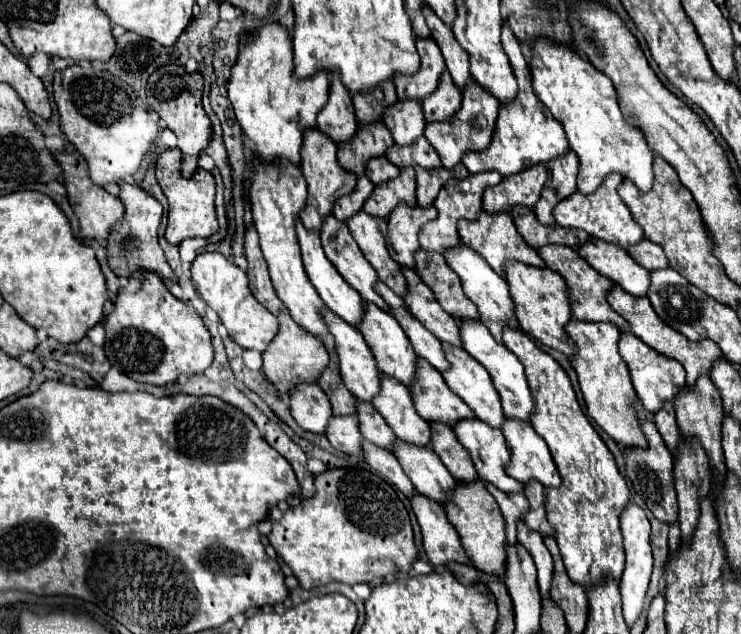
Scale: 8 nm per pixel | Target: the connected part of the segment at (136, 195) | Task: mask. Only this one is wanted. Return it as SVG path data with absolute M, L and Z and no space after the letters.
M121 182L121 202L125 206L125 218L113 228L109 240L107 240L107 256L109 256L109 266L111 270L119 276L119 278L129 278L135 270L149 270L159 274L159 278L163 280L163 284L167 288L173 288L179 280L175 276L175 272L171 270L169 262L165 260L165 254L159 246L159 238L157 238L157 230L161 224L161 216L163 216L163 206L159 204L159 200L155 200L151 194L147 194L143 188Z

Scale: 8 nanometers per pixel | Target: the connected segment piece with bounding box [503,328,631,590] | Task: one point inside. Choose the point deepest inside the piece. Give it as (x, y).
(585, 511)

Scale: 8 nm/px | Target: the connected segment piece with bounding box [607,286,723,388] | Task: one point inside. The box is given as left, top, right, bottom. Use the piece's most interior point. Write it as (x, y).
(697, 357)

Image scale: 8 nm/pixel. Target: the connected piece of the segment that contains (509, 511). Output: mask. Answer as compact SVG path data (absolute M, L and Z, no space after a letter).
M487 484L487 490L491 492L491 496L497 500L503 518L507 522L505 526L505 534L507 534L507 542L511 546L517 546L517 524L523 522L525 514L529 512L529 502L525 498L525 494L507 494L499 488L495 488L493 484Z

